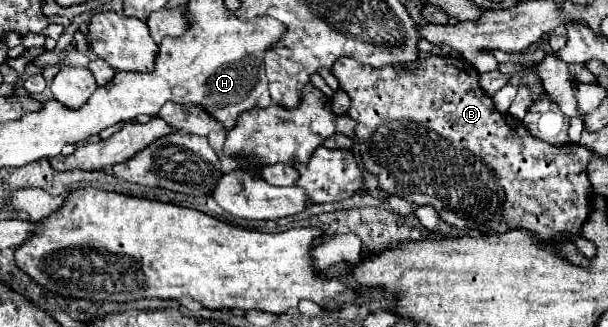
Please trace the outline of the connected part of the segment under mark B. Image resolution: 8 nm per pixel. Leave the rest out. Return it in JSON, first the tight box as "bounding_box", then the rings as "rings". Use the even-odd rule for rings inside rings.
{"bounding_box":[331,56,591,264],"rings":[[[341,56],[333,68],[331,74],[339,80],[341,90],[345,90],[351,96],[351,108],[349,108],[349,116],[357,122],[355,126],[355,136],[359,138],[359,154],[363,160],[363,168],[373,174],[379,180],[379,188],[387,194],[405,198],[407,202],[413,204],[431,204],[437,214],[441,216],[443,222],[447,222],[449,226],[457,228],[457,230],[473,230],[477,234],[503,234],[515,228],[525,228],[531,232],[537,232],[539,240],[543,246],[557,246],[561,254],[567,254],[567,258],[573,264],[587,264],[589,260],[577,252],[577,248],[567,240],[567,234],[571,236],[579,236],[585,222],[589,220],[589,212],[591,212],[591,182],[589,176],[585,172],[591,150],[587,150],[581,144],[565,144],[565,146],[551,146],[551,144],[543,144],[541,140],[537,140],[535,136],[529,134],[529,130],[513,116],[509,114],[499,114],[493,106],[491,96],[479,86],[479,72],[463,58],[451,58],[451,56],[429,56],[429,58],[421,58],[413,64],[407,66],[383,66],[383,68],[373,68],[373,66],[363,66],[359,62],[355,62],[349,56]]]}

